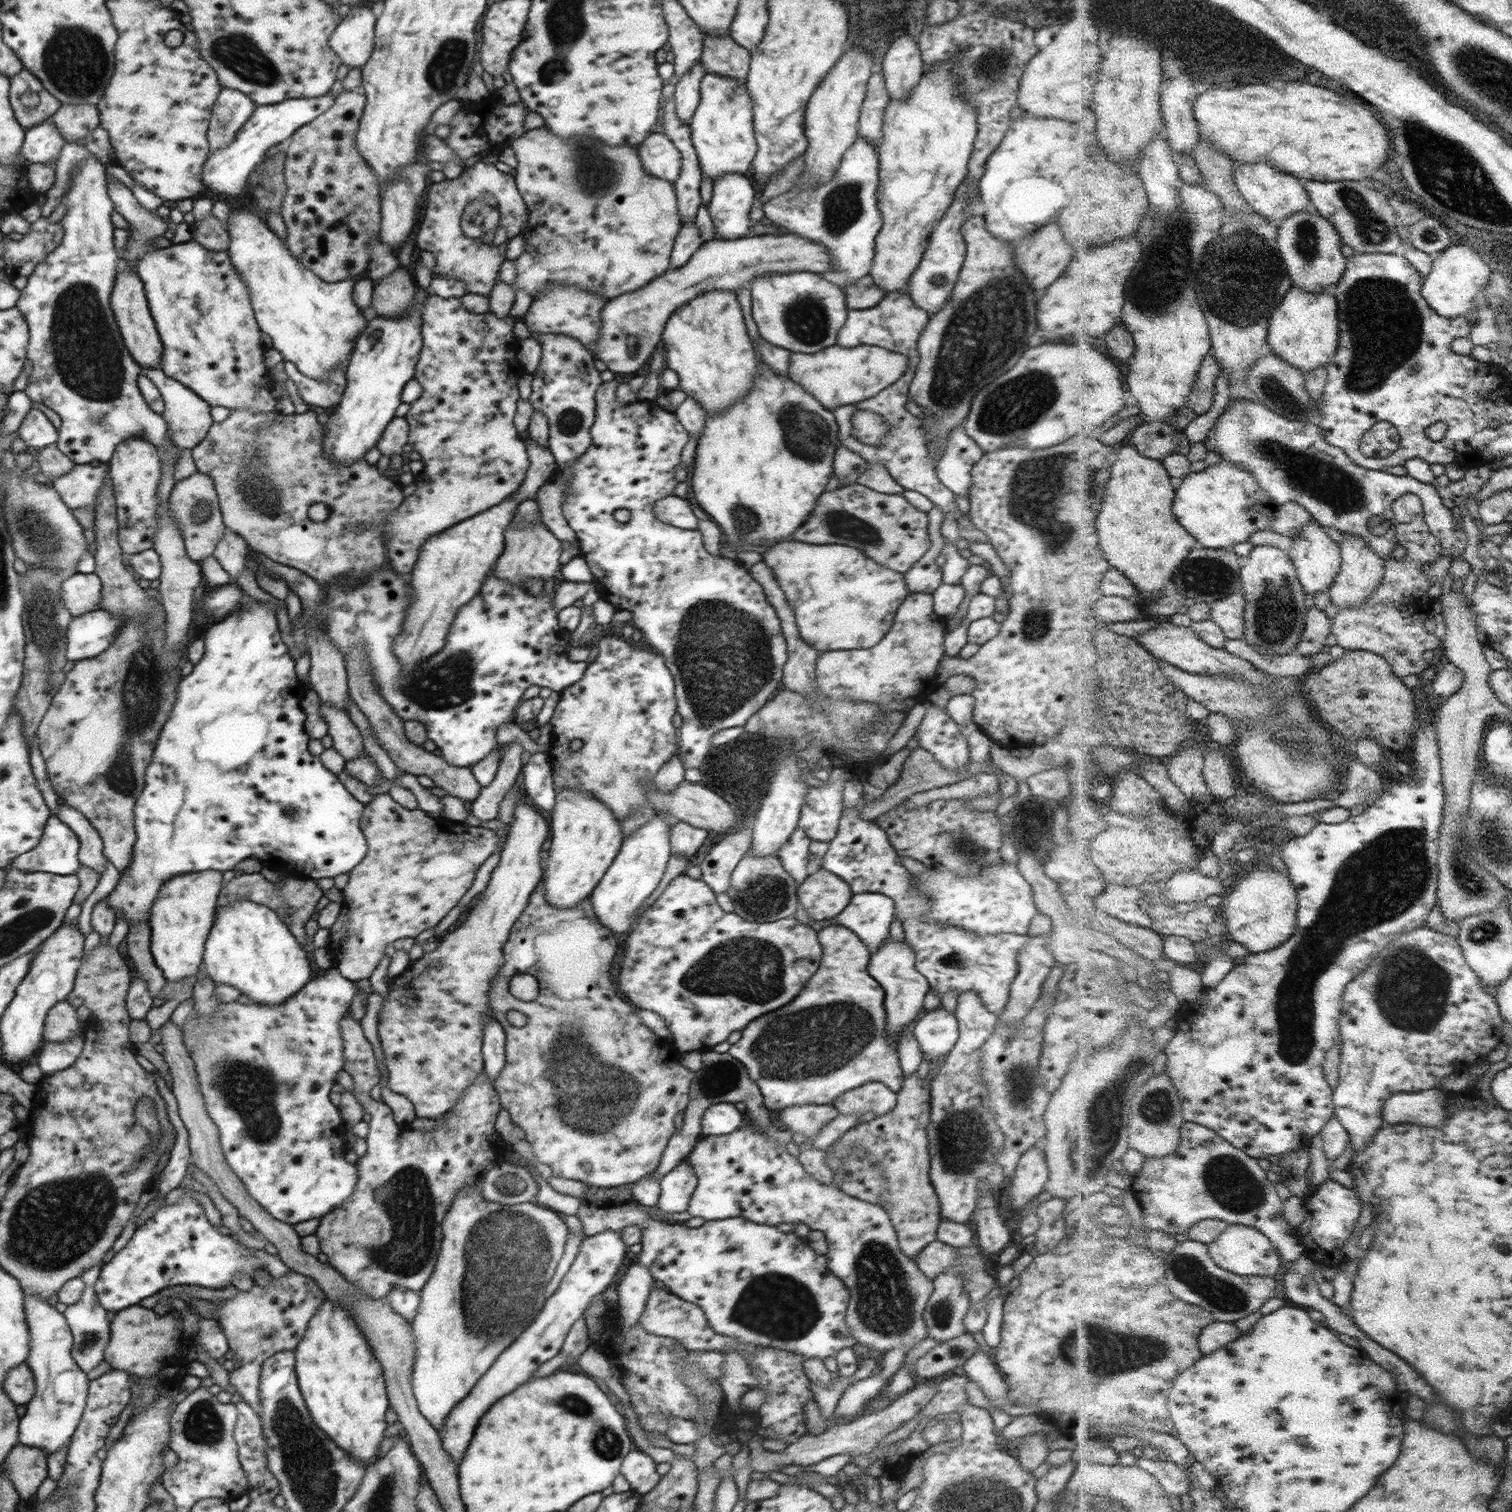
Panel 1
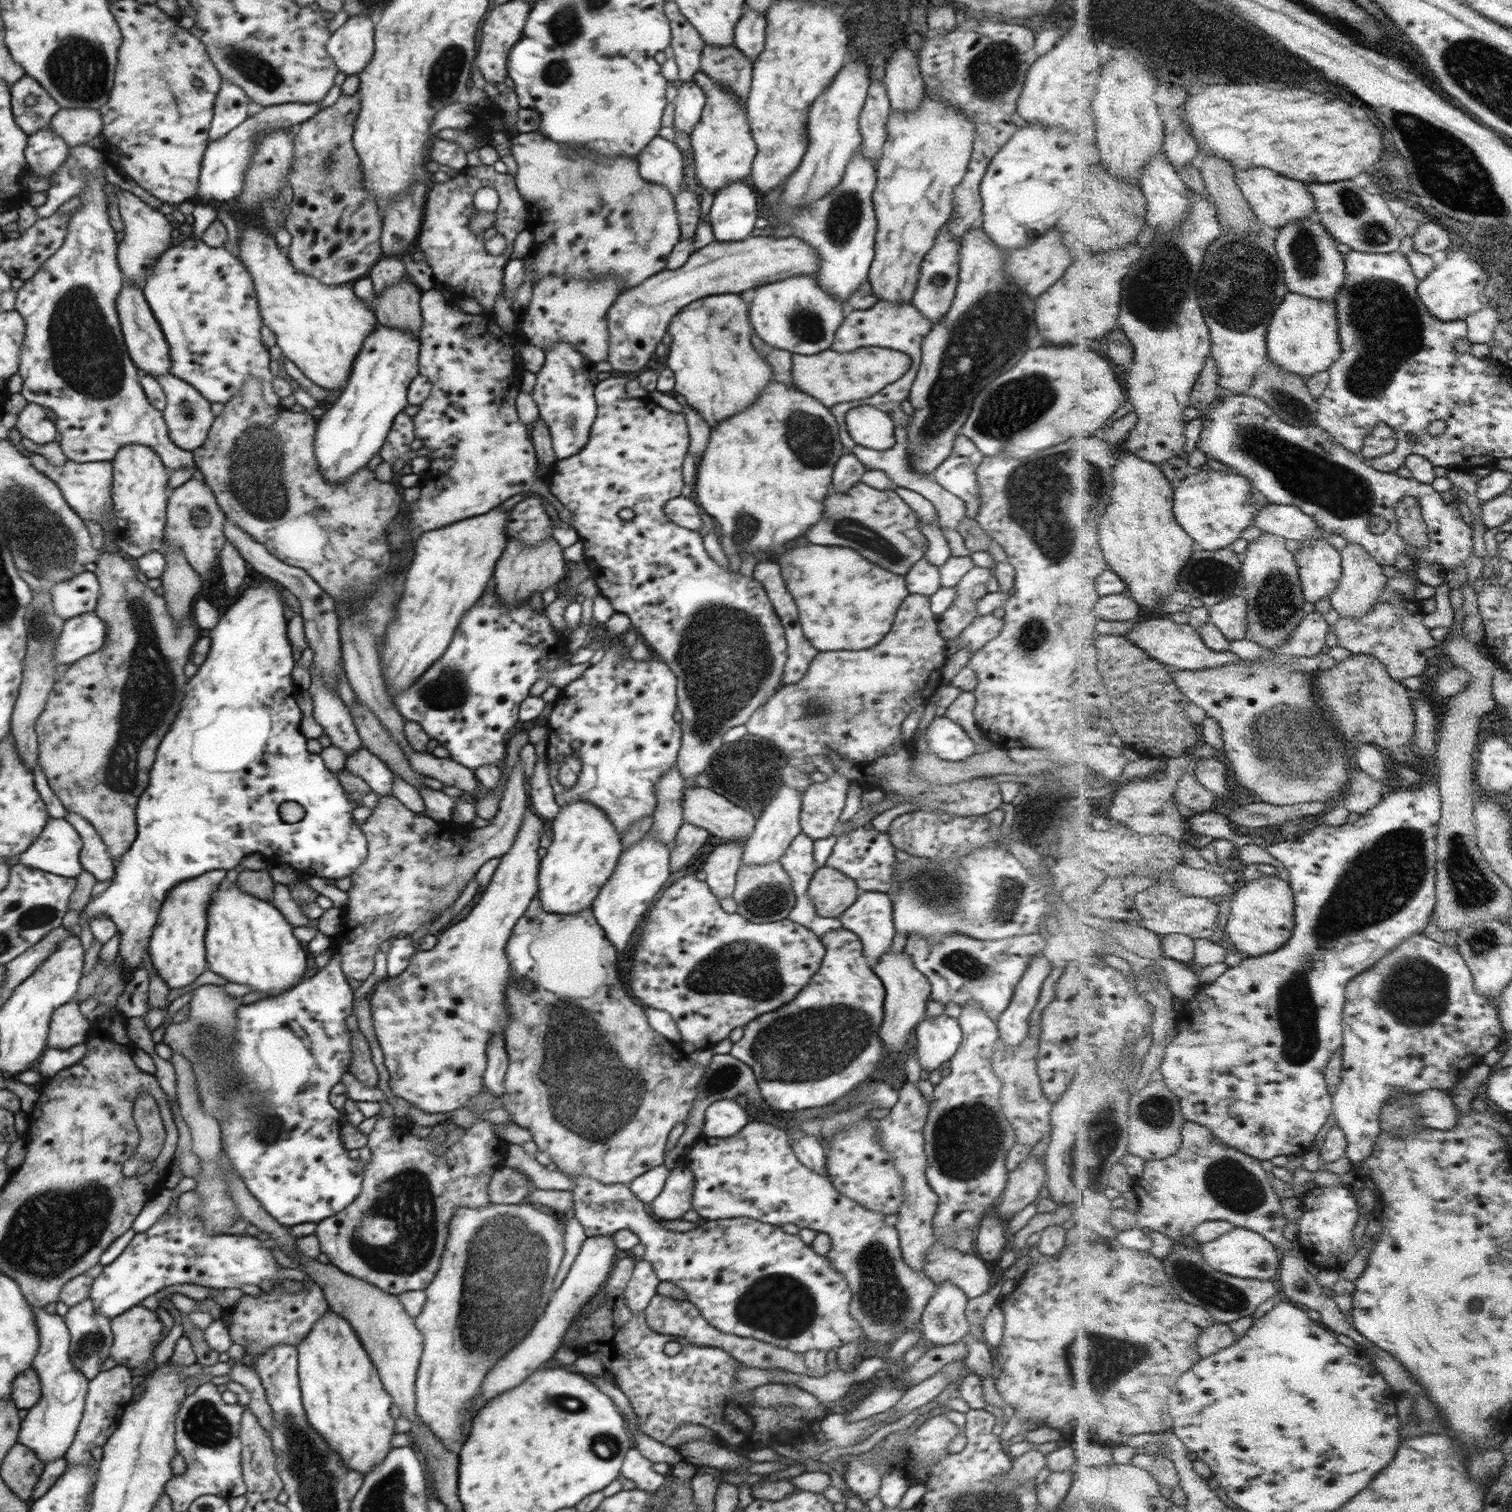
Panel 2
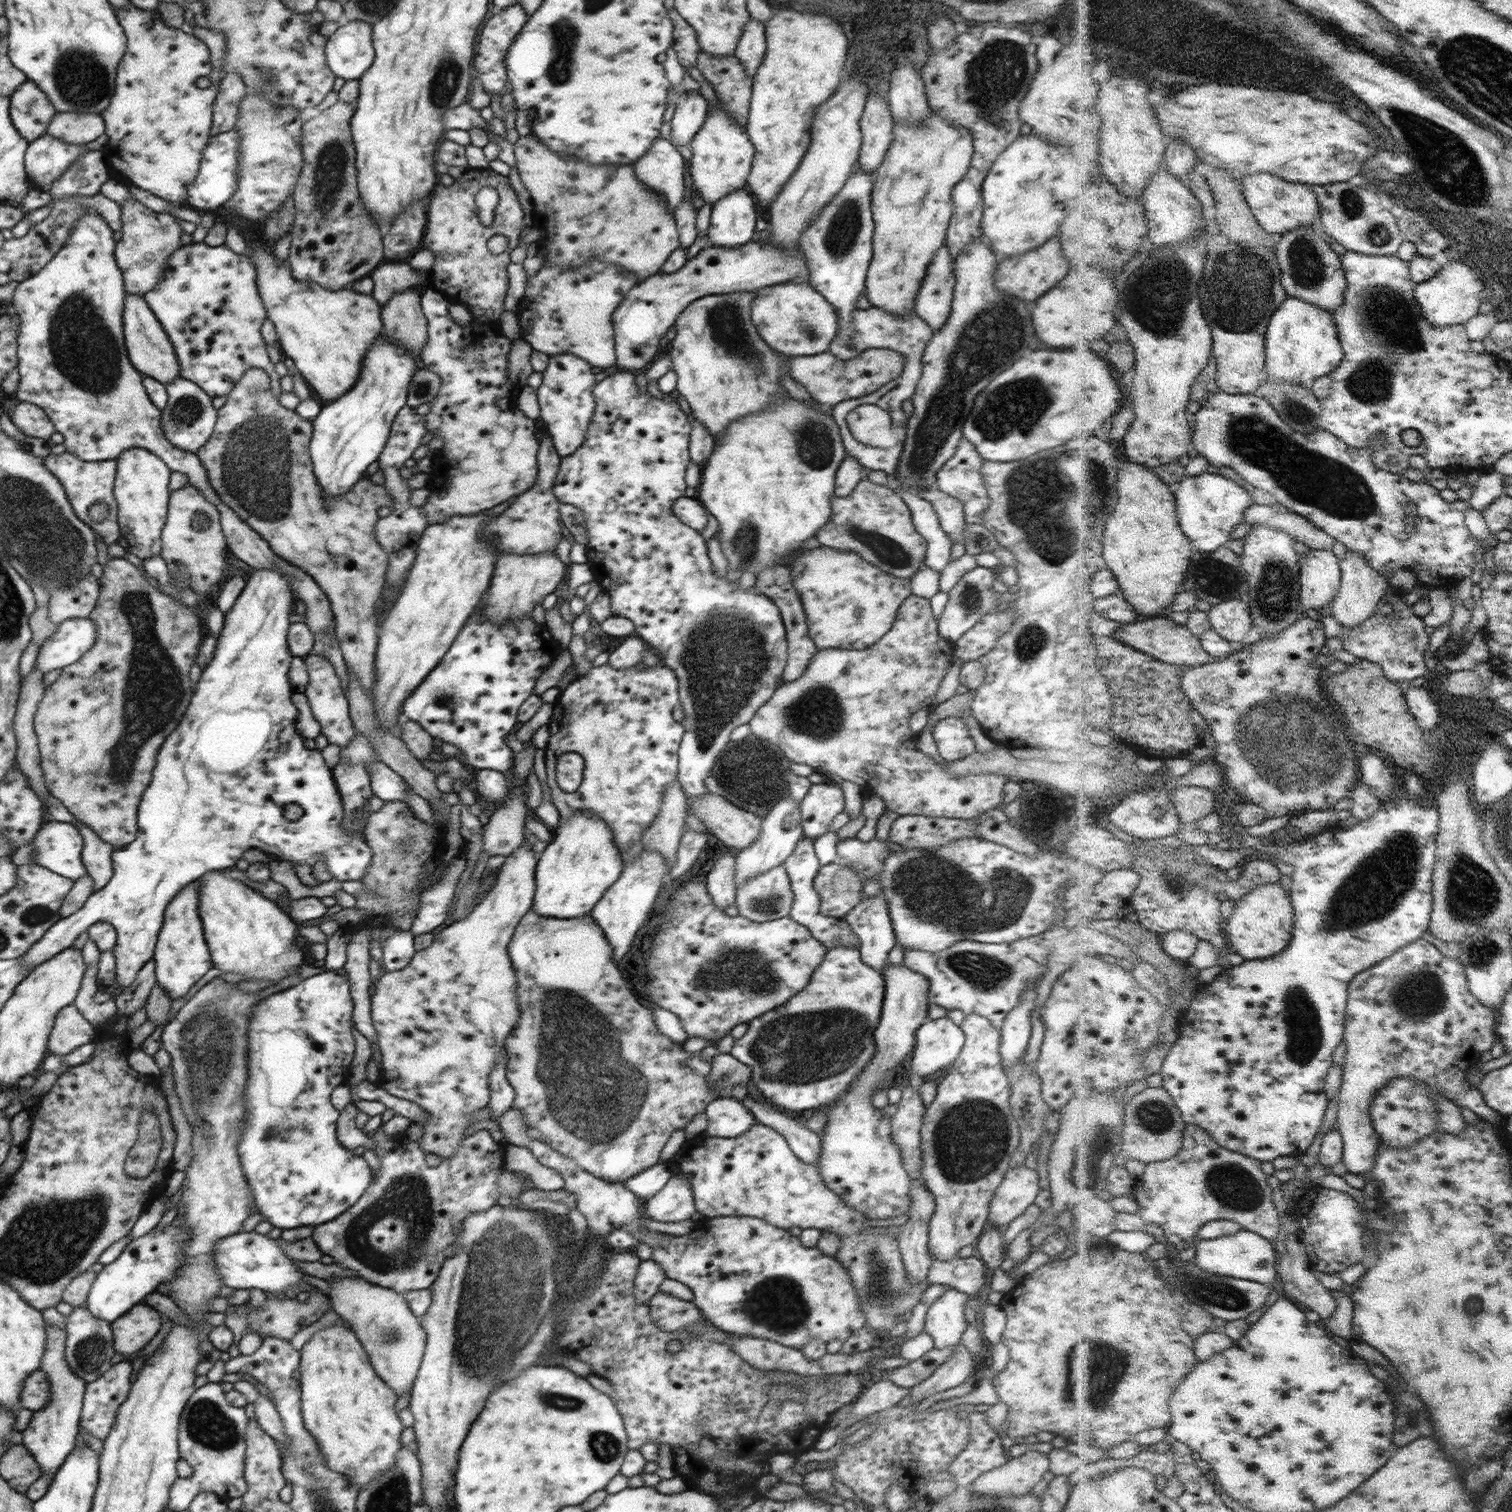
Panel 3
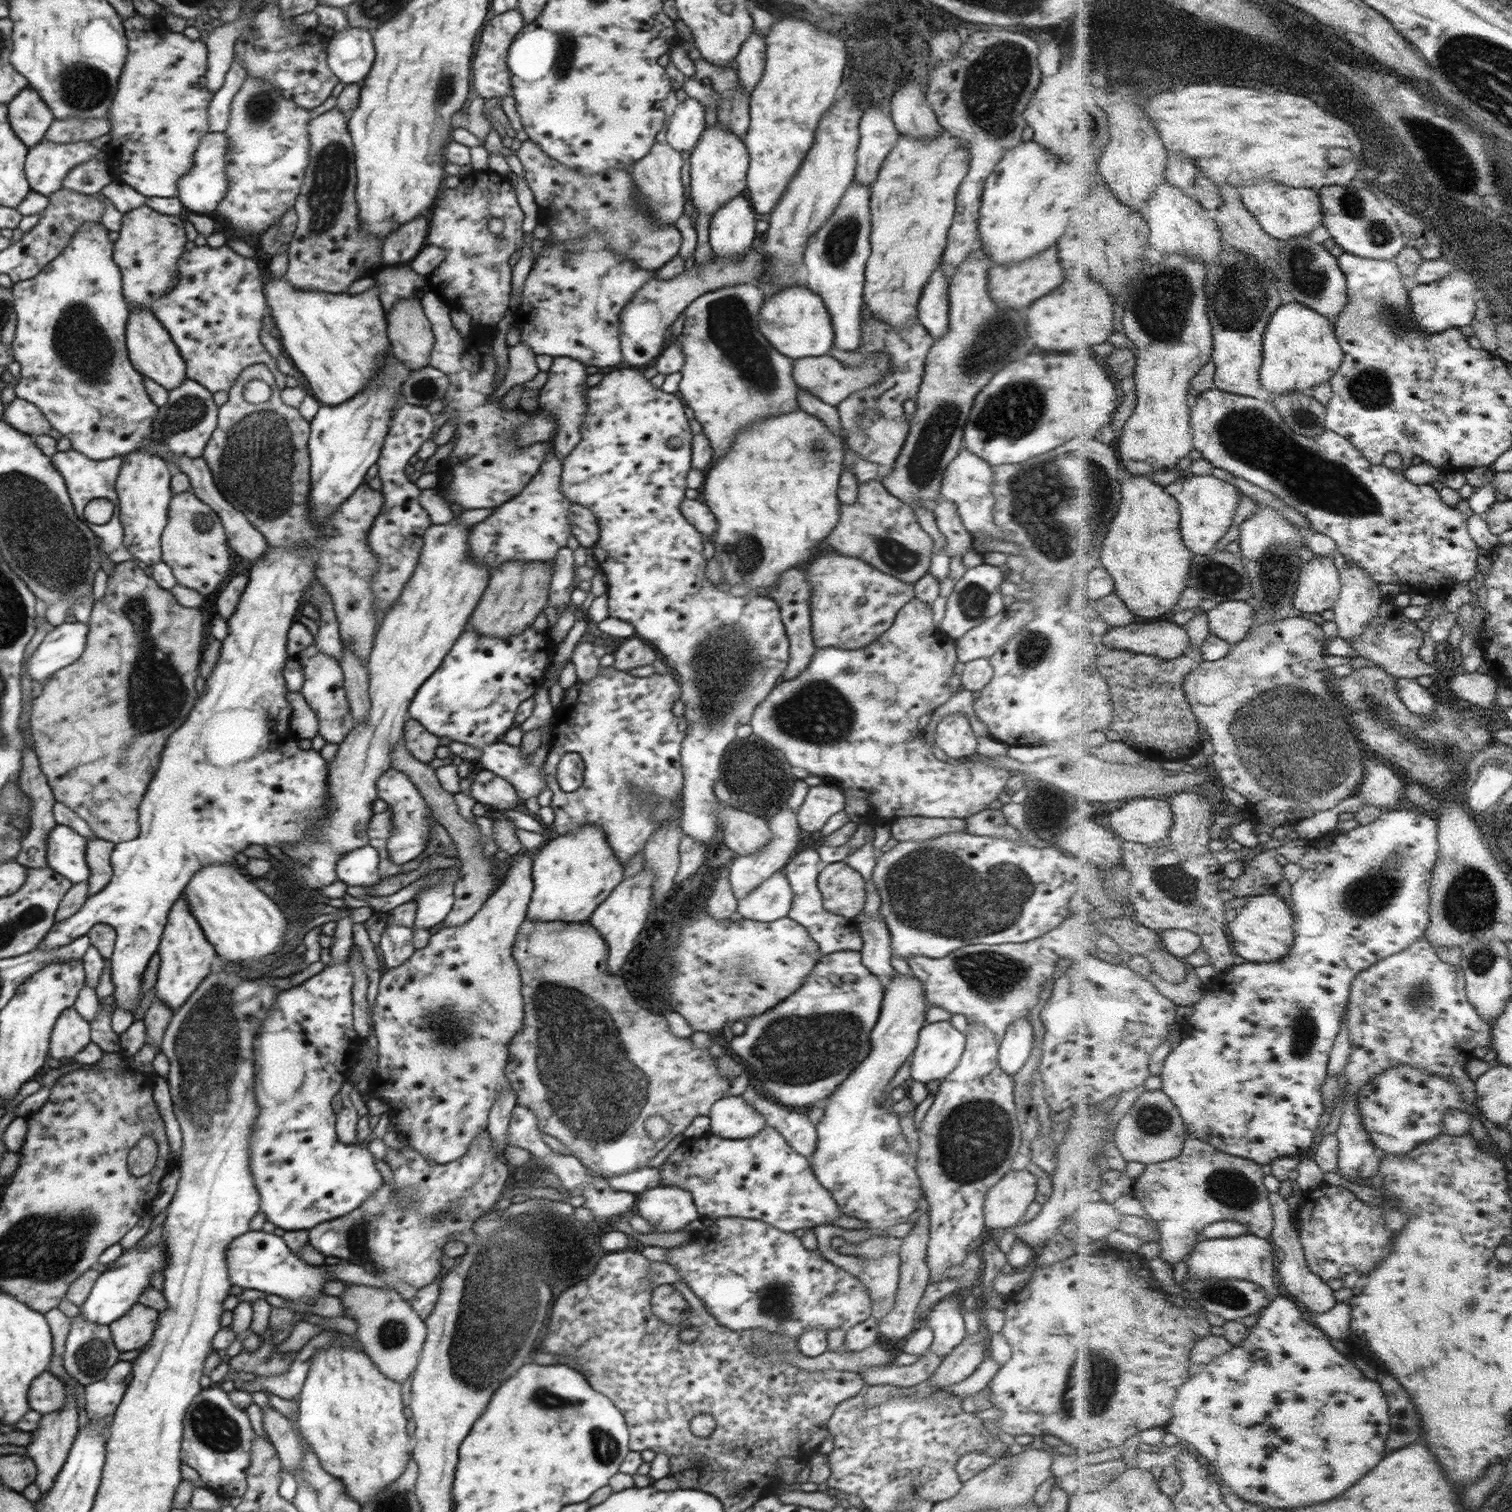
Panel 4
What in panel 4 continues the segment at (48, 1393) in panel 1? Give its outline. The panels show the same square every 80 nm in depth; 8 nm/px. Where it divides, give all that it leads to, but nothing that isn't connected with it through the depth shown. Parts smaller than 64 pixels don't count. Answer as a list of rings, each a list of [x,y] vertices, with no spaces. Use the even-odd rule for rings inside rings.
[[[70,1384],[65,1385],[65,1405],[58,1411],[43,1414],[40,1418],[38,1427],[31,1433],[30,1443],[25,1446],[27,1455],[37,1466],[37,1477],[34,1482],[40,1487],[41,1498],[47,1495],[51,1486],[55,1482],[56,1475],[60,1472],[62,1465],[68,1458],[71,1446],[75,1441],[78,1429],[78,1402],[74,1388]]]

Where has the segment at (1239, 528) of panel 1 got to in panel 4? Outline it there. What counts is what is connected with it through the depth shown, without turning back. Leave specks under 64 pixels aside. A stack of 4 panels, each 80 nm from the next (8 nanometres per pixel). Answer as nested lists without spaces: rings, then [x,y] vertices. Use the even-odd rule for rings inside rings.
[[[1216,475],[1190,477],[1177,499],[1181,504],[1185,543],[1196,555],[1210,554],[1220,544],[1220,540],[1235,525],[1237,512],[1243,501],[1241,491],[1236,485]]]

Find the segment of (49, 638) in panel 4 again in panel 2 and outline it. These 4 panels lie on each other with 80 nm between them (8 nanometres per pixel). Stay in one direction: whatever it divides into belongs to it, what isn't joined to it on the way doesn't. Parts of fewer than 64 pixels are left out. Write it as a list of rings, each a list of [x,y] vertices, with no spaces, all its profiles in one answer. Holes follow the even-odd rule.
[[[94,611],[65,620],[63,631],[56,641],[55,663],[74,664],[84,656],[102,649],[107,638],[107,627]]]

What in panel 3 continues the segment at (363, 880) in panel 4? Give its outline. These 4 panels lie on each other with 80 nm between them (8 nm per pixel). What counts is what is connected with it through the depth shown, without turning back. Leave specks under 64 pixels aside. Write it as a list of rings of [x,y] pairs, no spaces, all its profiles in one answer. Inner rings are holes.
[[[256,570],[254,573],[250,574],[250,579],[248,582],[246,582],[246,585],[244,586],[242,593],[240,596],[238,596],[236,603],[234,604],[233,608],[230,608],[230,612],[225,615],[224,618],[224,626],[222,626],[222,630],[220,631],[220,634],[217,637],[217,644],[216,644],[216,652],[214,652],[214,658],[212,658],[212,661],[208,663],[208,666],[202,671],[202,675],[200,676],[200,680],[198,680],[198,684],[194,686],[192,698],[190,699],[190,706],[188,706],[188,710],[186,710],[186,714],[184,714],[184,720],[180,720],[180,724],[178,724],[178,727],[176,728],[176,732],[171,732],[162,743],[162,746],[159,748],[158,754],[157,754],[157,761],[152,773],[152,780],[150,781],[149,787],[144,791],[144,794],[142,795],[142,798],[140,799],[140,804],[138,805],[137,810],[137,829],[138,834],[137,837],[130,843],[126,844],[121,848],[121,850],[113,851],[112,854],[112,864],[113,864],[113,877],[108,881],[108,884],[104,885],[104,888],[101,888],[100,890],[95,890],[89,897],[88,900],[84,903],[84,906],[80,908],[80,910],[77,910],[74,914],[62,917],[56,924],[53,924],[46,932],[45,936],[42,937],[36,944],[33,944],[21,957],[19,957],[20,960],[23,960],[25,964],[28,964],[28,969],[30,971],[30,966],[38,966],[39,964],[42,964],[43,962],[46,962],[47,960],[50,960],[55,954],[58,954],[60,951],[63,951],[65,948],[72,947],[73,942],[82,934],[83,932],[87,932],[87,930],[97,922],[107,922],[110,923],[117,932],[117,941],[113,948],[113,953],[116,957],[116,974],[117,974],[117,982],[118,982],[118,991],[121,991],[121,989],[125,990],[126,987],[129,987],[130,985],[134,984],[136,982],[135,978],[138,974],[138,971],[148,962],[150,959],[153,958],[153,952],[155,949],[155,944],[157,941],[157,934],[160,928],[162,928],[163,922],[164,922],[164,911],[166,910],[166,907],[168,906],[168,903],[171,902],[172,898],[176,896],[176,893],[181,889],[184,888],[187,884],[190,884],[191,882],[196,881],[198,878],[200,878],[203,874],[206,874],[207,872],[210,872],[211,870],[221,870],[221,869],[228,869],[231,870],[234,868],[238,862],[238,860],[243,858],[244,852],[246,850],[252,850],[252,848],[260,848],[261,850],[264,850],[267,852],[269,856],[272,856],[273,859],[281,860],[281,861],[289,861],[290,863],[300,863],[300,864],[306,864],[308,866],[314,866],[316,865],[316,861],[318,861],[318,858],[322,858],[324,860],[324,863],[326,863],[326,868],[328,869],[328,872],[336,878],[336,880],[345,881],[345,880],[360,880],[364,875],[367,874],[367,868],[370,866],[370,862],[372,862],[372,851],[370,850],[370,847],[367,845],[367,841],[363,839],[362,835],[359,835],[358,833],[351,833],[350,831],[347,831],[343,827],[343,818],[344,818],[344,805],[343,800],[341,799],[340,793],[338,792],[338,787],[336,786],[332,769],[326,764],[326,761],[324,760],[324,757],[321,755],[320,751],[314,750],[314,749],[308,749],[306,746],[304,746],[305,738],[303,736],[299,735],[299,732],[294,728],[294,725],[296,725],[296,719],[298,719],[298,709],[296,708],[296,705],[292,702],[291,696],[293,695],[293,688],[291,687],[291,682],[289,680],[289,670],[291,667],[291,662],[293,659],[292,654],[289,650],[289,645],[287,642],[287,632],[290,624],[290,615],[292,615],[292,611],[295,611],[296,601],[298,600],[298,597],[296,597],[296,594],[294,594],[294,589],[290,587],[290,579],[285,576],[285,574],[282,574],[279,570]],[[286,804],[298,804],[298,806],[302,806],[302,810],[304,810],[304,818],[300,818],[300,820],[296,820],[296,822],[288,822],[288,820],[284,820],[284,816],[282,816],[282,812],[284,812],[284,806]]]

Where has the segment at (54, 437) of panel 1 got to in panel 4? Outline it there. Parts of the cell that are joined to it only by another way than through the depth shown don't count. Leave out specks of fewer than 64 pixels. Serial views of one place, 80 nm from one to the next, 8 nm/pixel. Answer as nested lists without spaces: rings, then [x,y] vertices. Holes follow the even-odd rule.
[[[18,397],[5,406],[3,418],[16,430],[31,436],[48,435],[52,429],[49,420],[35,404]]]

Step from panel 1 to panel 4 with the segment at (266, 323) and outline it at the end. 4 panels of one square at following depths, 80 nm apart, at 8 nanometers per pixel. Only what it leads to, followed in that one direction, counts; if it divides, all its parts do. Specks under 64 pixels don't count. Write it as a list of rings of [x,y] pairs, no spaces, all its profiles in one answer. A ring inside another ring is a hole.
[[[263,269],[263,295],[269,314],[280,332],[281,348],[293,366],[308,380],[314,398],[334,406],[355,397],[376,378],[383,358],[390,355],[386,311],[381,305],[377,282],[366,292],[332,294],[301,291],[284,277],[274,278]]]

